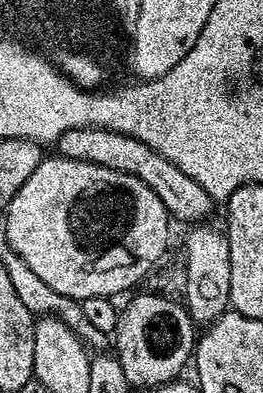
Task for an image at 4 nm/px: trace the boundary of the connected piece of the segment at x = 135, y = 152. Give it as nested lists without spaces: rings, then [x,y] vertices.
[[[81,127],[65,131],[58,138],[56,144],[57,154],[66,156],[67,159],[76,161],[88,161],[96,165],[104,165],[108,169],[116,169],[120,173],[128,173],[132,177],[140,177],[160,201],[170,210],[171,216],[175,220],[183,219],[186,225],[197,225],[209,220],[210,214],[216,210],[216,204],[208,193],[204,193],[204,188],[188,173],[181,171],[172,161],[168,161],[158,151],[153,151],[148,145],[144,145],[139,139],[128,137],[124,133],[109,131],[103,127]]]

